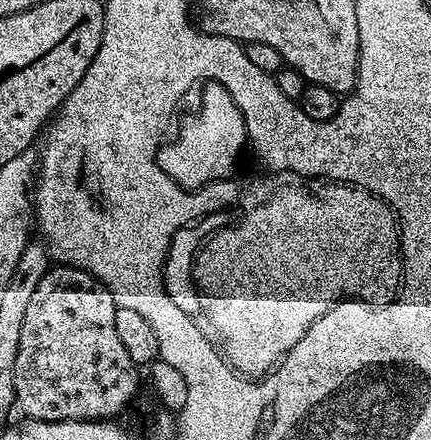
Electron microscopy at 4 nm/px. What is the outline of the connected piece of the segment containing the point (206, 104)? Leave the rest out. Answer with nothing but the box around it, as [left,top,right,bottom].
[157,81,248,190]

